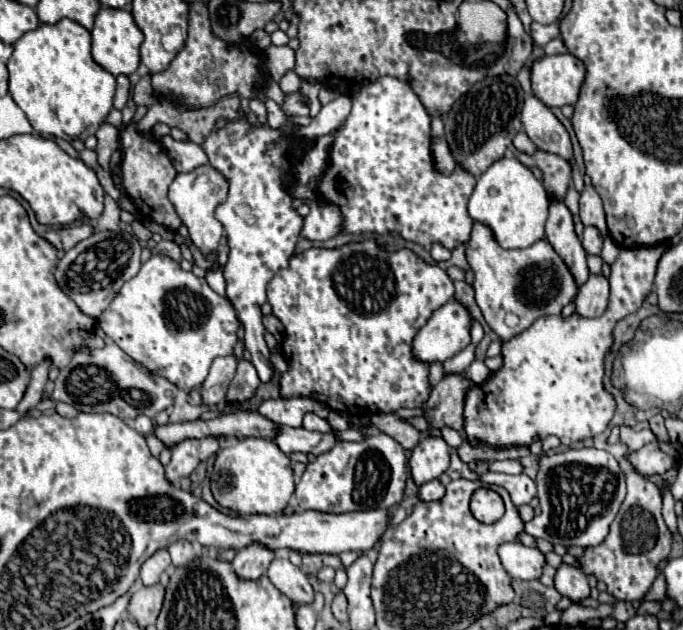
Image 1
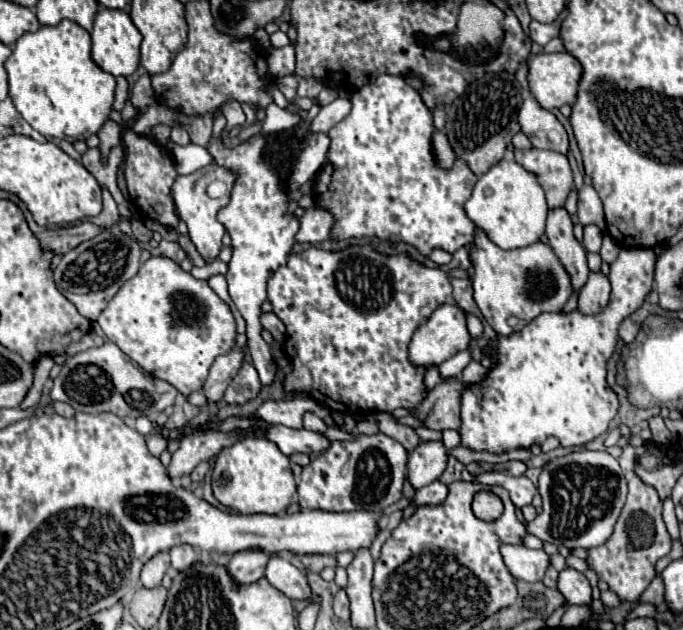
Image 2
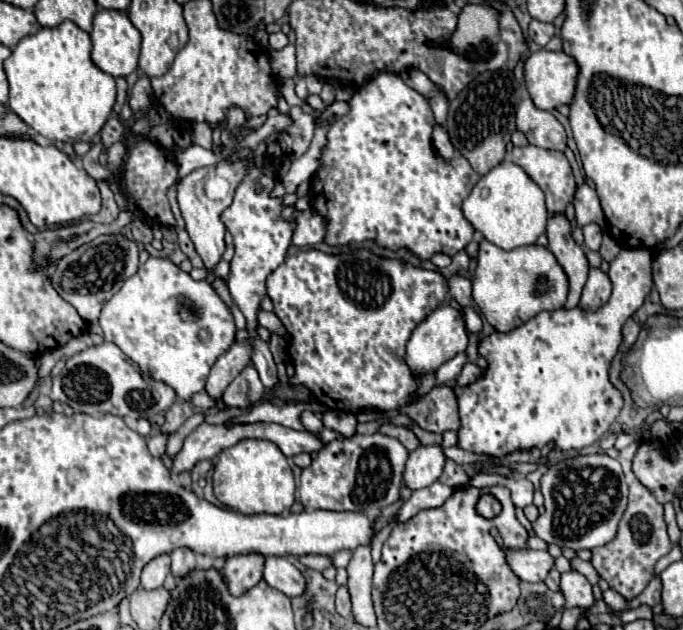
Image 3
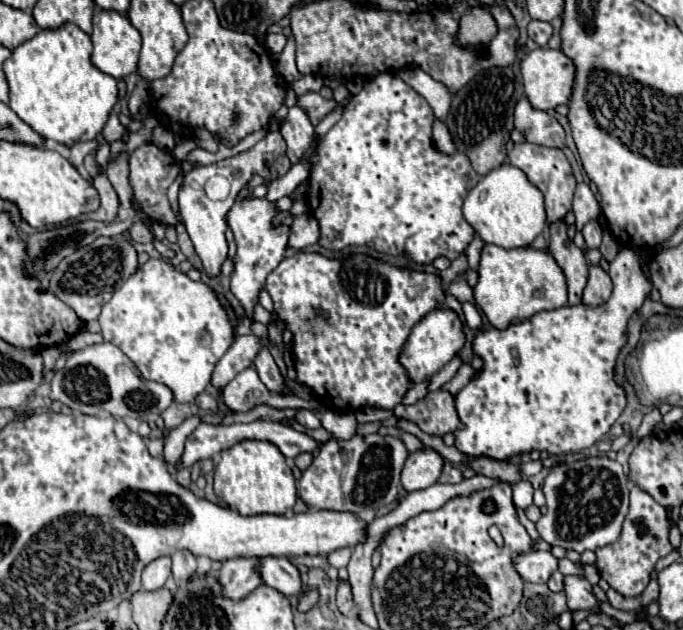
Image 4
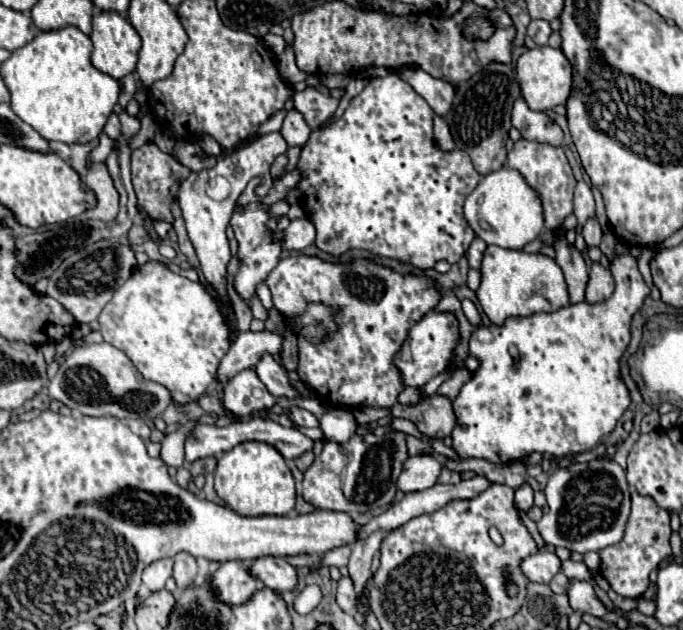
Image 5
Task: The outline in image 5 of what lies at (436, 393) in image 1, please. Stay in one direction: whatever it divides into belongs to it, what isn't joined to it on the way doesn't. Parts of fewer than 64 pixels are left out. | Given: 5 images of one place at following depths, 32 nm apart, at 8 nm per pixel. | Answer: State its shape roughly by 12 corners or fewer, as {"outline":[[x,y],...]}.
{"outline":[[426,396],[414,406],[396,404],[392,417],[412,420],[430,438],[456,426],[452,400]]}

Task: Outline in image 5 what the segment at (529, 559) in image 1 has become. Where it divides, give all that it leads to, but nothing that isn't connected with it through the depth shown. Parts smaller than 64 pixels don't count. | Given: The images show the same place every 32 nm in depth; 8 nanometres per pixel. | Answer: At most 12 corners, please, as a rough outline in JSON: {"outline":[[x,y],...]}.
{"outline":[[538,550],[520,562],[528,582],[548,584],[560,572],[554,552]]}

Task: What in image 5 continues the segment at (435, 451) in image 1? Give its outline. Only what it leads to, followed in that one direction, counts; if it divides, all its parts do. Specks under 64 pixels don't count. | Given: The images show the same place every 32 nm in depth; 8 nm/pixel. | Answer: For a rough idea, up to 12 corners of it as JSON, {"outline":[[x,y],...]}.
{"outline":[[436,454],[404,462],[398,488],[418,492],[436,484],[442,462]]}

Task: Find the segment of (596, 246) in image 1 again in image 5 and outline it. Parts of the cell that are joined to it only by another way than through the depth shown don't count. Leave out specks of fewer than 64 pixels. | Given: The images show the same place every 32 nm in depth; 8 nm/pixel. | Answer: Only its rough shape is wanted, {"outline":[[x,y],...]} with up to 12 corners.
{"outline":[[596,218],[582,228],[588,248],[600,244],[602,228]]}

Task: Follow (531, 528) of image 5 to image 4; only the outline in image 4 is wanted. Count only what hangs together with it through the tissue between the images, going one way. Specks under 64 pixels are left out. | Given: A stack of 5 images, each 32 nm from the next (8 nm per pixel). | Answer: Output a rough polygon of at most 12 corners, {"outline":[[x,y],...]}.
{"outline":[[518,508],[521,524],[534,541],[540,540],[535,523],[528,520],[524,510]]}

